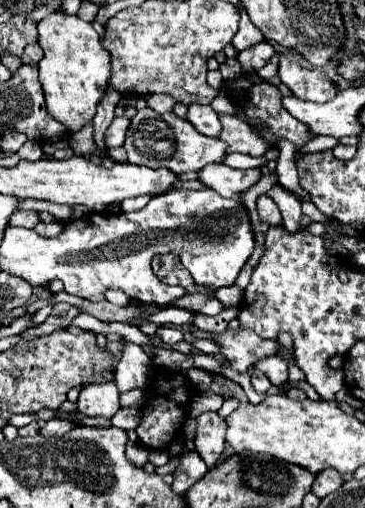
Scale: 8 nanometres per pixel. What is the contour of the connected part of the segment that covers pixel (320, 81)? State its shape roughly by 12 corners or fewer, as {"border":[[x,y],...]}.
{"border":[[287,54],[279,56],[279,80],[293,96],[327,102],[339,88]]}

